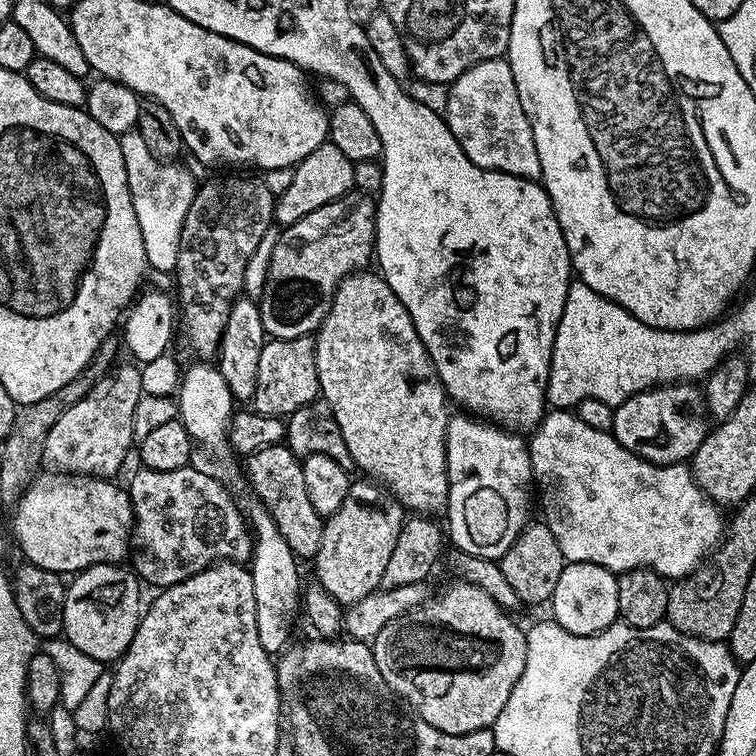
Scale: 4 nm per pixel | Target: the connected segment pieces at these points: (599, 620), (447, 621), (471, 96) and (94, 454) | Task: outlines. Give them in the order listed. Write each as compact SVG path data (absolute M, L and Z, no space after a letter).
M565 563L562 578L558 578L558 586L554 586L554 594L550 601L551 619L558 626L562 626L562 630L579 636L589 636L606 630L618 620L617 579L617 573L597 564Z
M456 580L445 590L444 596L429 598L414 610L394 618L370 642L374 662L382 670L382 678L391 692L396 693L407 707L430 726L446 734L466 734L491 728L502 714L502 706L510 698L522 670L526 666L528 638L525 629L512 621L513 617L478 586Z
M507 59L483 60L470 66L457 80L453 80L448 89L448 100L445 102L443 115L447 119L448 129L454 134L454 138L458 138L458 146L462 146L470 162L486 170L514 174L527 180L540 180L540 163L538 150L534 146L534 134L526 118L526 110L522 110L518 86L514 86L514 74Z
M121 363L119 367L99 380L82 402L74 402L70 410L54 422L46 438L44 460L49 469L60 474L94 476L97 478L115 477L115 472L124 464L128 451L133 451L132 423L134 410L142 397L140 371L135 363Z

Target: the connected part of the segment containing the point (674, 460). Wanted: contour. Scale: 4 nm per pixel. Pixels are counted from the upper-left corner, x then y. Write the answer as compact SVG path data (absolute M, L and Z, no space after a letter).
M677 382L648 388L615 405L611 433L638 458L652 464L683 464L691 461L709 431L710 417L703 391L695 383Z

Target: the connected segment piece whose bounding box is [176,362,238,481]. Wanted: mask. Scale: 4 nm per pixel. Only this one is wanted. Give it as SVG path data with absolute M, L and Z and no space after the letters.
M195 362L189 369L183 371L176 401L179 409L179 419L191 434L193 441L200 442L222 464L225 481L234 480L238 476L234 464L235 455L229 442L229 426L232 415L236 411L236 401L230 394L217 365L210 362Z

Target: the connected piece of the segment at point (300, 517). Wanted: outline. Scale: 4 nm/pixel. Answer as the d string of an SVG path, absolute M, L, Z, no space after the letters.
M287 443L266 446L266 450L258 450L253 456L247 457L248 464L248 484L256 491L255 499L259 501L274 520L274 525L281 531L282 538L289 543L290 550L301 561L311 561L318 554L322 546L322 530L324 529L325 517L314 510L310 497L306 494L306 478L304 477L304 465L301 457L288 449Z

